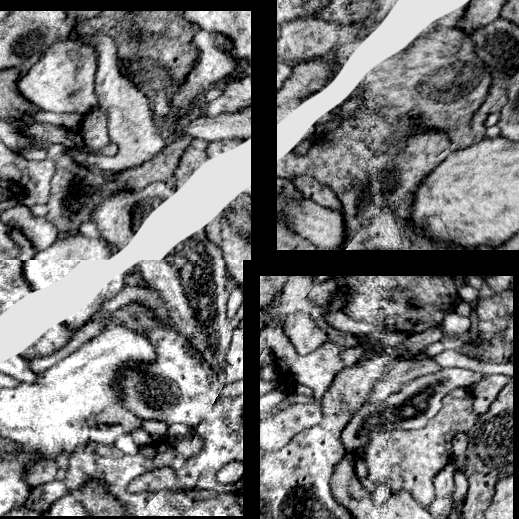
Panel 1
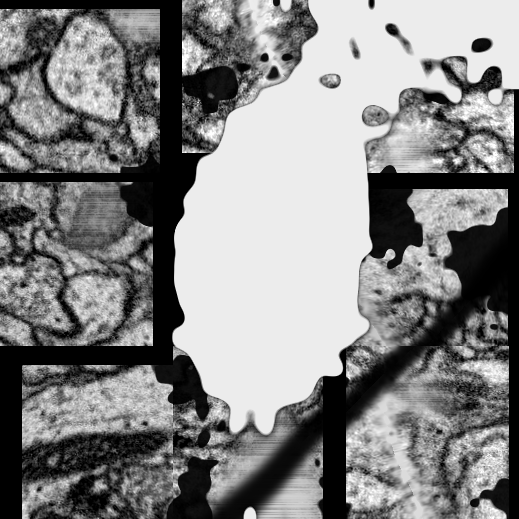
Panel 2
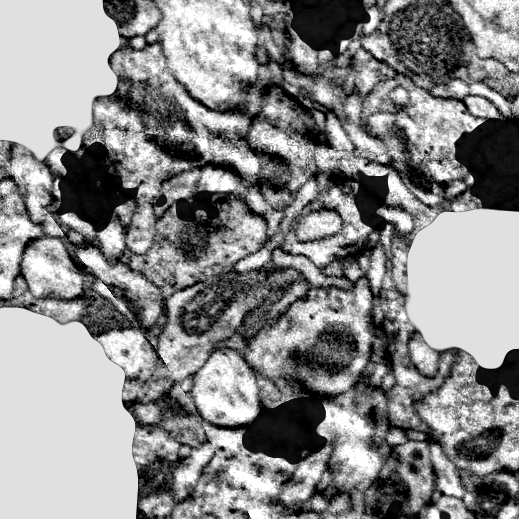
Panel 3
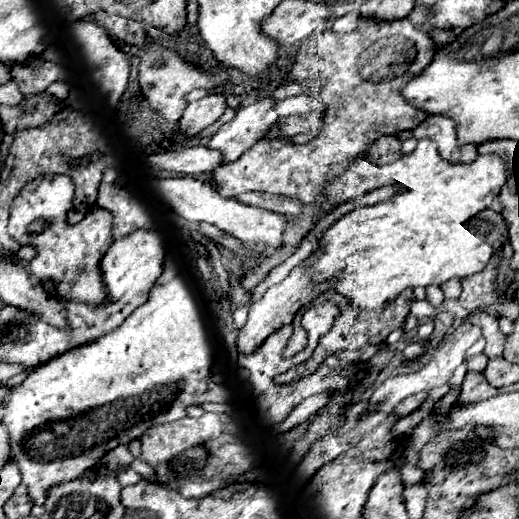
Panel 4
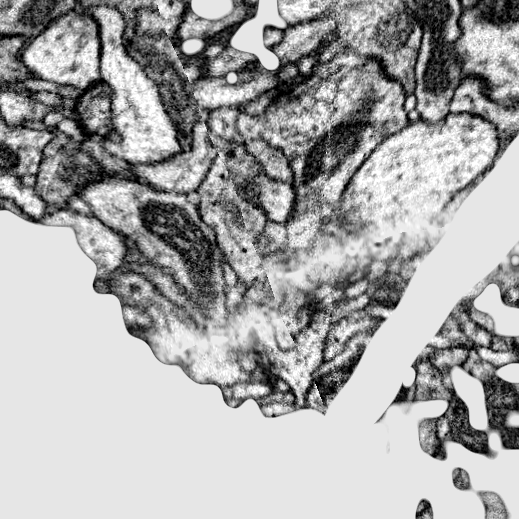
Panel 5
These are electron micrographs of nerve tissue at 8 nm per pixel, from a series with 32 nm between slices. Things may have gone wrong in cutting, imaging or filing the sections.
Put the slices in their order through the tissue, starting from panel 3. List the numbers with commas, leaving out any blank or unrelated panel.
3, 5, 1, 2, 4

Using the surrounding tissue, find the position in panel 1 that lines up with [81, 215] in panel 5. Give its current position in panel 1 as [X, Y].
[84, 235]

